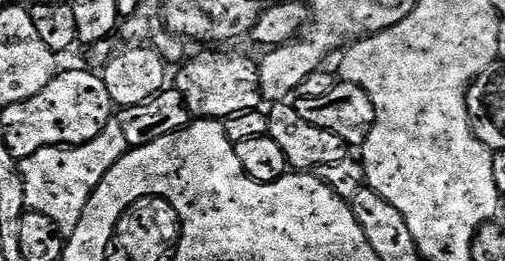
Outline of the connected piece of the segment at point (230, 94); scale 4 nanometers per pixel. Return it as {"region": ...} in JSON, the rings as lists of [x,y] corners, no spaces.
{"region":[[[201,54],[198,58],[190,57],[188,60],[180,63],[176,67],[177,82],[175,82],[175,89],[183,96],[183,100],[187,104],[190,115],[197,120],[224,120],[235,116],[239,112],[251,112],[252,110],[262,109],[263,99],[261,96],[261,72],[256,61],[252,62],[245,54]]]}

